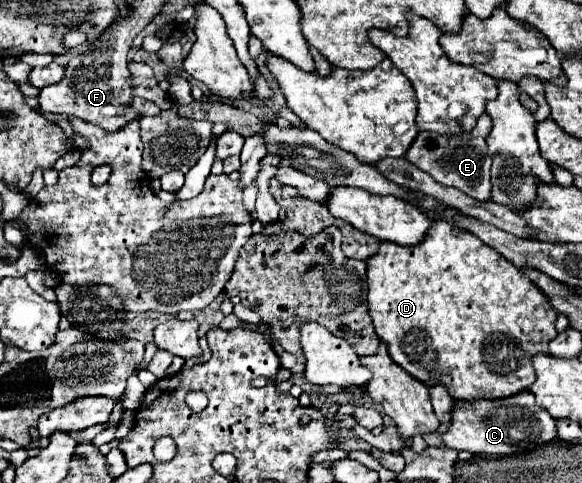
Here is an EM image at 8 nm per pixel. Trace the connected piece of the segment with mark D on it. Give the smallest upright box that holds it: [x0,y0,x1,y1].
[367,220,557,402]

